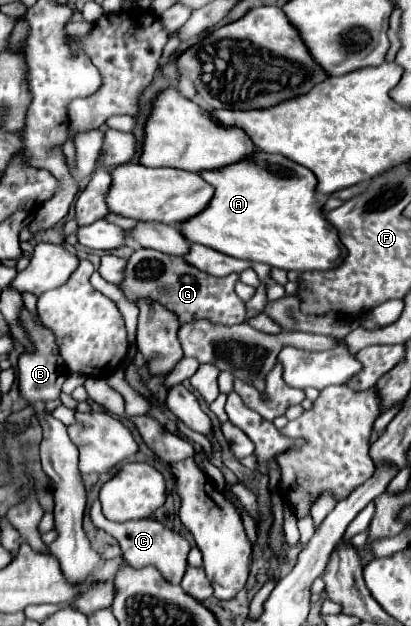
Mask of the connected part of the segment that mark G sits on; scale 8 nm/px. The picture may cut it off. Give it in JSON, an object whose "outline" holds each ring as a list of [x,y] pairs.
{"outline":[[[136,249],[124,269],[124,279],[120,289],[124,297],[132,303],[140,299],[156,301],[178,315],[178,321],[184,325],[186,321],[206,319],[214,325],[238,325],[246,319],[246,305],[234,293],[234,285],[238,283],[238,275],[230,273],[226,277],[208,275],[188,263],[182,257],[172,257],[154,249]]]}

